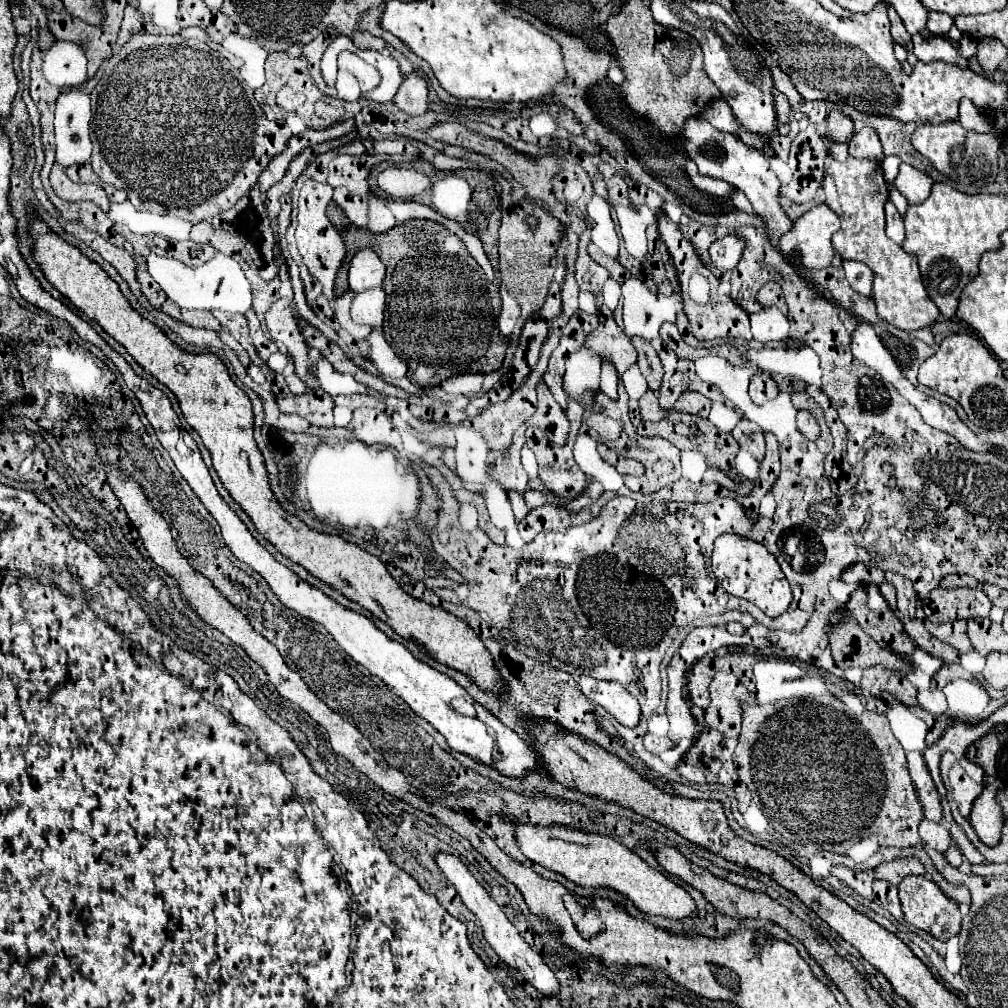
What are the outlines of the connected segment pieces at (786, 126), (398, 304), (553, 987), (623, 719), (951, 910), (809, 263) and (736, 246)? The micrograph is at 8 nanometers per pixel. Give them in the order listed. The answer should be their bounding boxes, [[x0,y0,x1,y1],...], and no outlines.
[[774,89,790,135],[342,219,508,389],[434,853,558,995],[580,677,640,727],[898,875,960,941],[780,203,838,269],[710,235,746,269]]

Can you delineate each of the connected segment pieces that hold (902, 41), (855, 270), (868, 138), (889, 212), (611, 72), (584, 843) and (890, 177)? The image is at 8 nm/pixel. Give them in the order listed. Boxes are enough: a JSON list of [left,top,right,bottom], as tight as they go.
[[886,3,912,53],[842,260,872,295],[848,127,884,161],[886,201,904,245],[608,58,625,86],[510,821,696,919],[882,155,902,183]]

